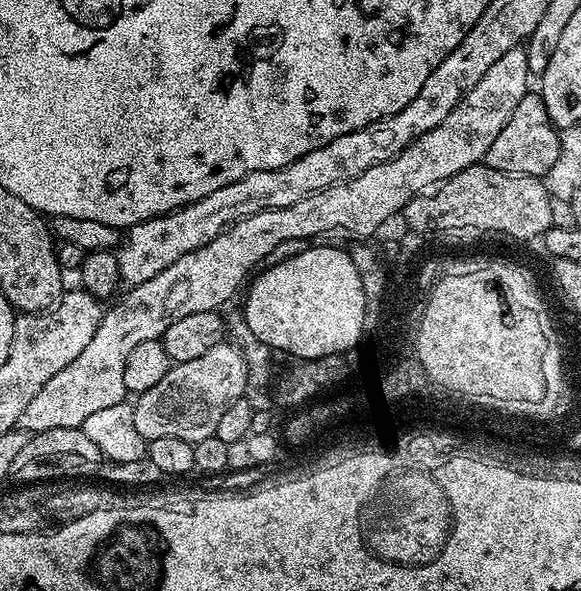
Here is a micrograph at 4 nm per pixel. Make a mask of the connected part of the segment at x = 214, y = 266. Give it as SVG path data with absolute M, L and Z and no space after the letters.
M519 46L494 61L494 65L486 69L486 77L482 77L482 81L478 81L478 85L474 85L474 89L467 91L462 101L450 109L446 121L442 121L442 125L434 125L430 133L422 133L422 137L415 139L398 157L382 165L374 165L374 169L366 169L366 173L348 183L302 197L302 201L286 205L286 209L246 215L237 223L231 223L222 234L214 237L214 241L194 249L194 253L186 253L186 257L178 257L174 265L166 265L158 277L135 284L121 303L113 302L113 307L105 310L100 327L94 337L90 337L90 345L86 345L86 349L82 349L82 353L78 353L78 357L62 369L62 373L54 373L54 377L38 389L30 405L22 409L18 426L29 433L80 428L86 417L109 405L125 402L123 373L138 345L144 341L163 340L166 329L170 329L174 321L190 317L190 313L223 308L227 299L235 297L244 278L248 274L251 276L263 264L267 254L273 252L282 241L303 235L324 237L327 231L374 232L386 217L403 212L415 195L435 188L436 184L449 179L454 173L462 173L462 169L481 162L490 145L494 145L498 133L502 133L506 121L514 117L518 101L530 93L527 56L527 50Z

